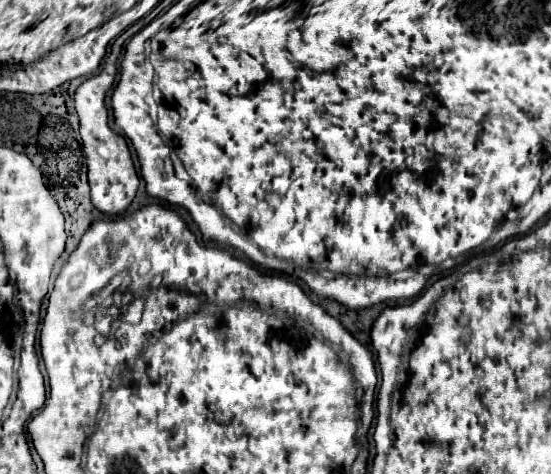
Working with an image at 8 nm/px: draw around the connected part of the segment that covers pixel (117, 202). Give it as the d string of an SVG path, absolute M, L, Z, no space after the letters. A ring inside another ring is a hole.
M143 20L135 22L131 28L127 28L121 36L117 36L117 40L111 44L111 52L105 58L105 64L101 68L101 72L93 74L91 78L87 78L77 90L75 90L75 108L79 114L79 124L81 124L81 142L83 142L83 152L87 156L87 168L89 168L89 186L91 186L91 204L107 214L107 216L119 216L123 214L129 204L135 198L135 192L139 188L139 178L127 148L127 142L123 136L111 132L109 124L107 124L107 108L105 108L105 94L111 88L113 80L115 80L115 64L117 58L121 54L121 46L123 42L127 42L129 36L133 36L139 28L143 26Z

